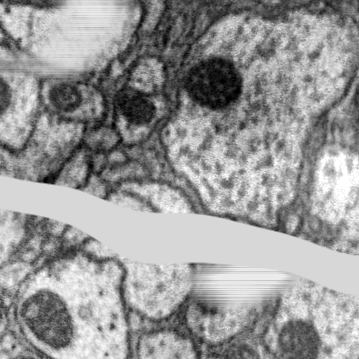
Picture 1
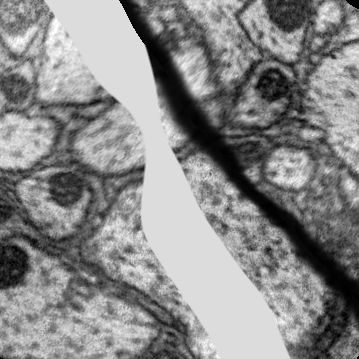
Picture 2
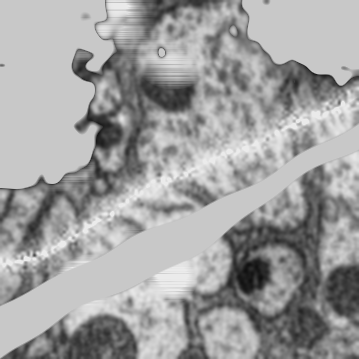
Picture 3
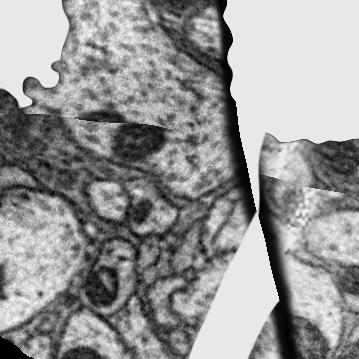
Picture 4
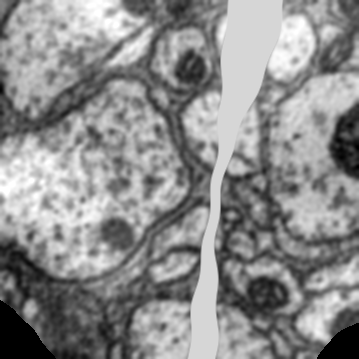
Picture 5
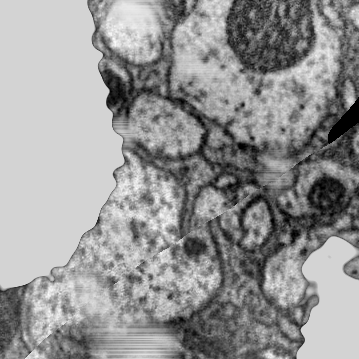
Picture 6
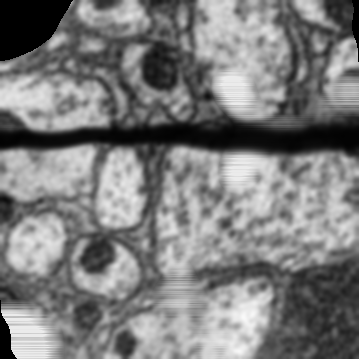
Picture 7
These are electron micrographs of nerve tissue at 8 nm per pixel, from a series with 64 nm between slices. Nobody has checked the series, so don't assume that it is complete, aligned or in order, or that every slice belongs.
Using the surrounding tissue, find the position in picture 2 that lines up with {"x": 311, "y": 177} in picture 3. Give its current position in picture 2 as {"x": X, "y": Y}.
{"x": 118, "y": 285}

